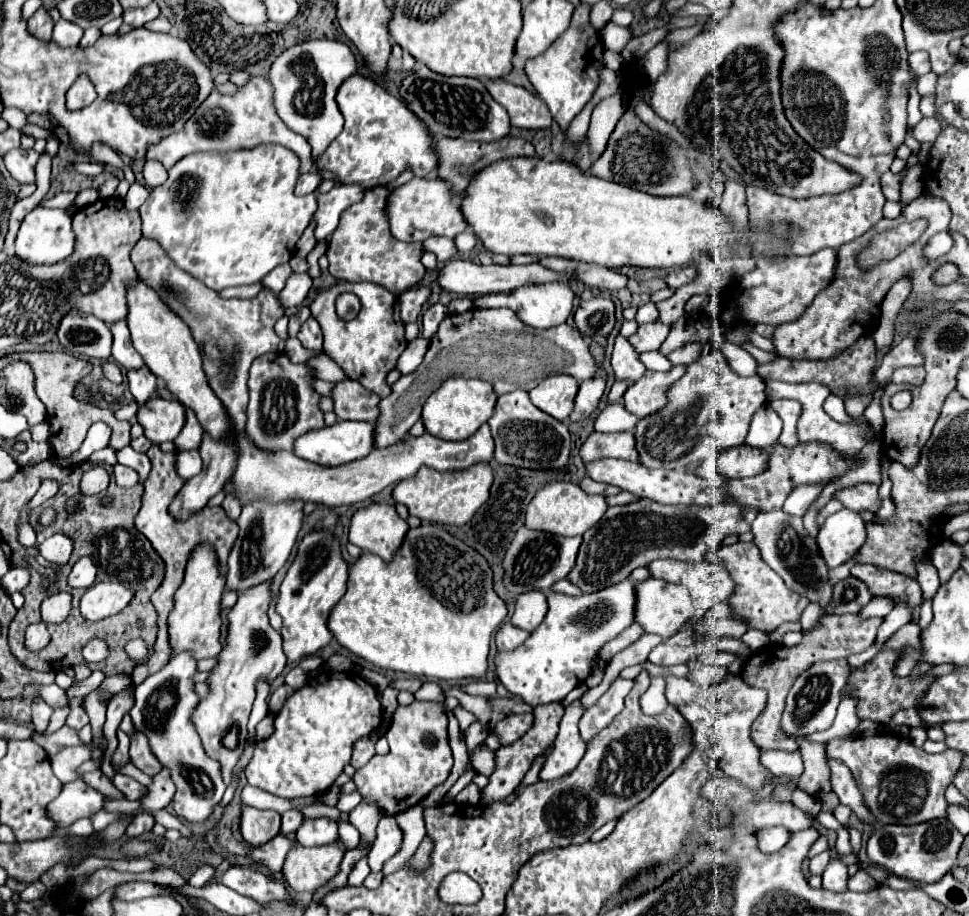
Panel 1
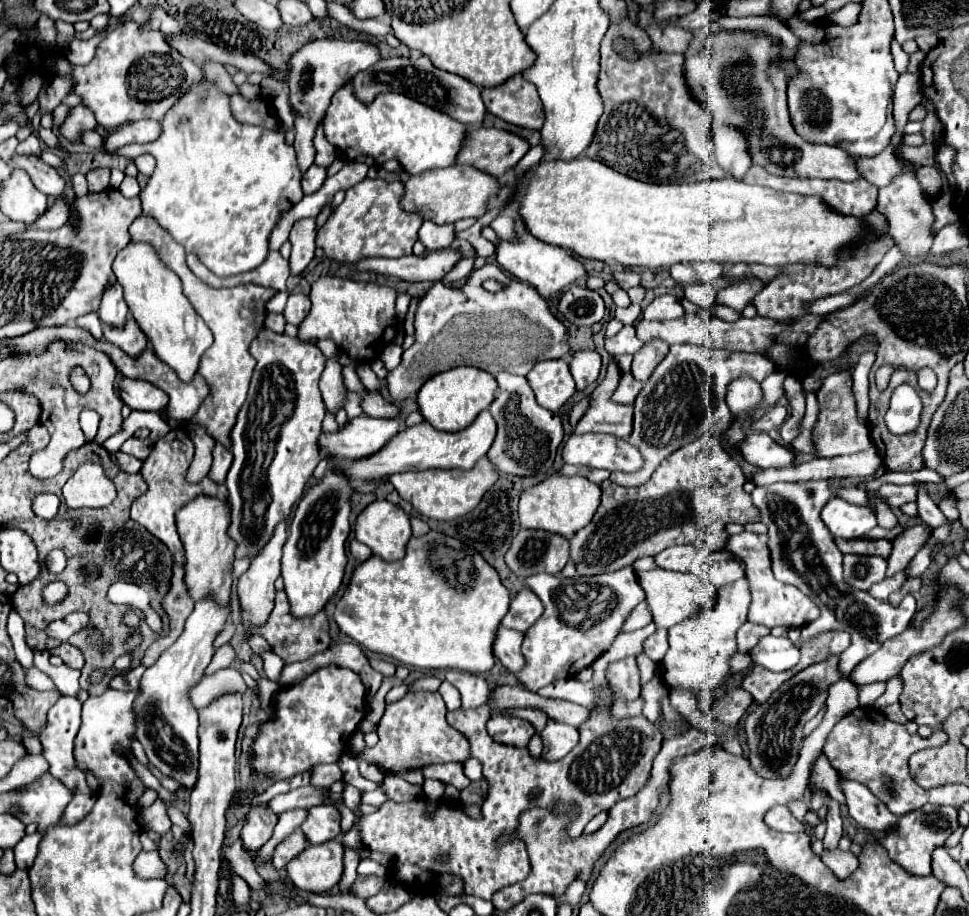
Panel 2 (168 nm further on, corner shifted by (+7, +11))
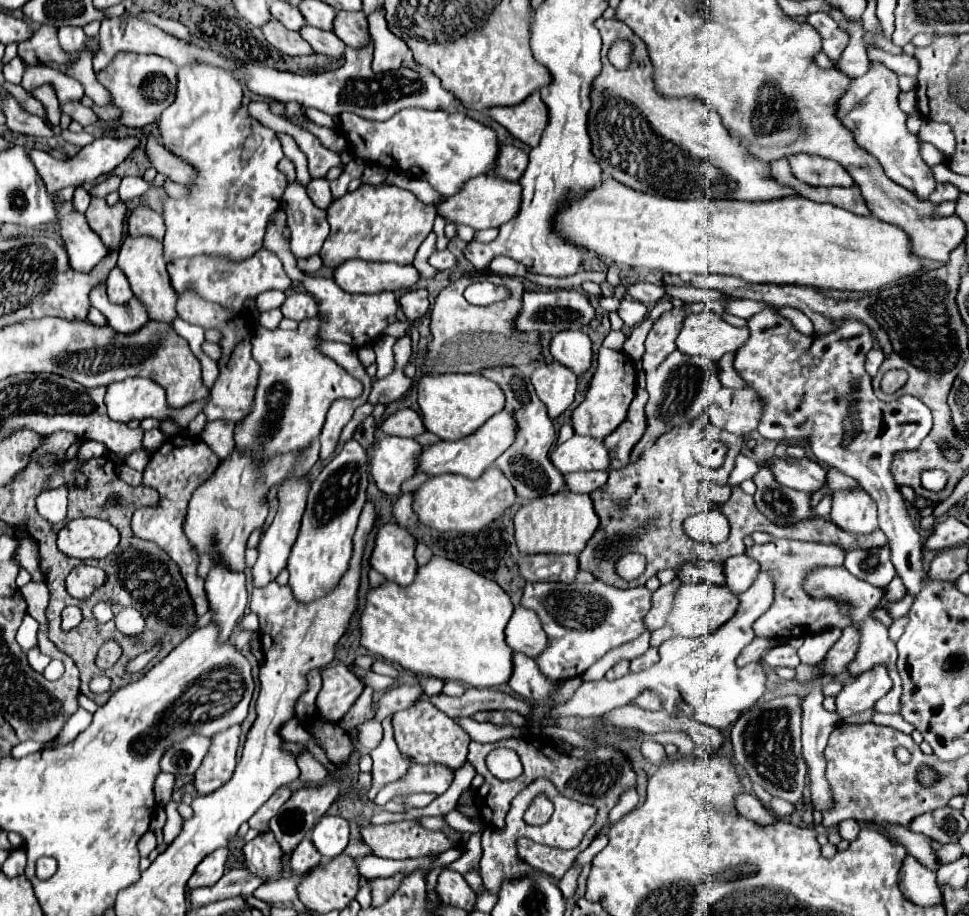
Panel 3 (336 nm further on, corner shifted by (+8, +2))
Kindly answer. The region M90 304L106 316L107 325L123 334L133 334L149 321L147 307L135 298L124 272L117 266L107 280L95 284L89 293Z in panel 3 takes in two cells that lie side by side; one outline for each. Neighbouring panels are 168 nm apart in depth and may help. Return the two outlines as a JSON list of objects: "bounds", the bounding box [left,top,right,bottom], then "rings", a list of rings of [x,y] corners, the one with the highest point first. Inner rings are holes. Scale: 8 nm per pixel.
[{"bounds":[105,266,134,304],"rings":[[[114,266],[109,271],[105,283],[107,284],[108,298],[111,302],[125,304],[134,296],[134,292],[130,288],[130,283],[127,282],[126,275],[117,266]]]},{"bounds":[89,280,149,334],"rings":[[[102,280],[89,293],[90,304],[106,316],[107,325],[123,334],[133,334],[149,321],[147,307],[135,296],[128,303],[111,302],[107,294],[107,284]]]}]

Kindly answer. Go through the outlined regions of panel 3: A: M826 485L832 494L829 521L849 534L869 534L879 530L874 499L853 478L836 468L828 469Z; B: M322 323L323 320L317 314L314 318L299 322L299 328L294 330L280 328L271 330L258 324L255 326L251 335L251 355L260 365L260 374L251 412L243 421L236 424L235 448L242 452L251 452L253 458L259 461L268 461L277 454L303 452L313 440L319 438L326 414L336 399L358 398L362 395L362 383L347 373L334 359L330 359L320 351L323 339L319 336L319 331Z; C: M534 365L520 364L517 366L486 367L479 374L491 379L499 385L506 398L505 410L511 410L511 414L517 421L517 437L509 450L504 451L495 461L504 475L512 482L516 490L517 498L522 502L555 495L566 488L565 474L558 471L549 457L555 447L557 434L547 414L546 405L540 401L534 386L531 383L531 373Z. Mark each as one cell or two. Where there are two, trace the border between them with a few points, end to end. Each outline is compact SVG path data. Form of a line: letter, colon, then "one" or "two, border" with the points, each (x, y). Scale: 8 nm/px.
A: two, border (859, 486), (834, 490), (831, 493)
B: one
C: one

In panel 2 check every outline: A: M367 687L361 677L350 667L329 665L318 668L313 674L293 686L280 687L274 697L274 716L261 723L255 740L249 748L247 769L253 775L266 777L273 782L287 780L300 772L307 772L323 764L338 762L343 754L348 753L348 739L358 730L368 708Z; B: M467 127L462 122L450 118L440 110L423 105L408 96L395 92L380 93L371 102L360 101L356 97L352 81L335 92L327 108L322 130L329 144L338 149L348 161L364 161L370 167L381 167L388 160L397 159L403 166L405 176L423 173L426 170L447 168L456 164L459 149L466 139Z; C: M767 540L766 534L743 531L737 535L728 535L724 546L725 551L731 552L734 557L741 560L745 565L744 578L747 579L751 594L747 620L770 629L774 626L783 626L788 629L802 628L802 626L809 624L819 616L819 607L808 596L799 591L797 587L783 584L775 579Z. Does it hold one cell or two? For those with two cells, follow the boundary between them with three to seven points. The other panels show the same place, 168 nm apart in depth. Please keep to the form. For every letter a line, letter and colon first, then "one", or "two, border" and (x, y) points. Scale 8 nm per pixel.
A: one
B: one
C: one

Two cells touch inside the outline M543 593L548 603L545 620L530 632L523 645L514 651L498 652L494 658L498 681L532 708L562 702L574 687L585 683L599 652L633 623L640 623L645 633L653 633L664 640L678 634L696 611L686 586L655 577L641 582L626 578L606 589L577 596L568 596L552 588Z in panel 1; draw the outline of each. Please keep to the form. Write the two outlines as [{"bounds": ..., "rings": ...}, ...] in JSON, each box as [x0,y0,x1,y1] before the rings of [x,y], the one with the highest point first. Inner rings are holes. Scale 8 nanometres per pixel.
[{"bounds":[635,577,696,640],"rings":[[[650,577],[641,582],[635,582],[637,608],[635,608],[635,623],[640,623],[645,633],[653,633],[662,637],[662,640],[678,634],[682,627],[694,617],[696,607],[688,588],[676,585],[662,579]]]},{"bounds":[495,578,637,708],"rings":[[[631,578],[599,589],[595,593],[568,596],[565,593],[543,590],[548,612],[545,620],[528,639],[509,652],[498,652],[495,661],[497,679],[509,693],[532,708],[562,702],[574,687],[585,683],[593,669],[594,659],[611,640],[635,623],[637,608],[635,582]]]}]

